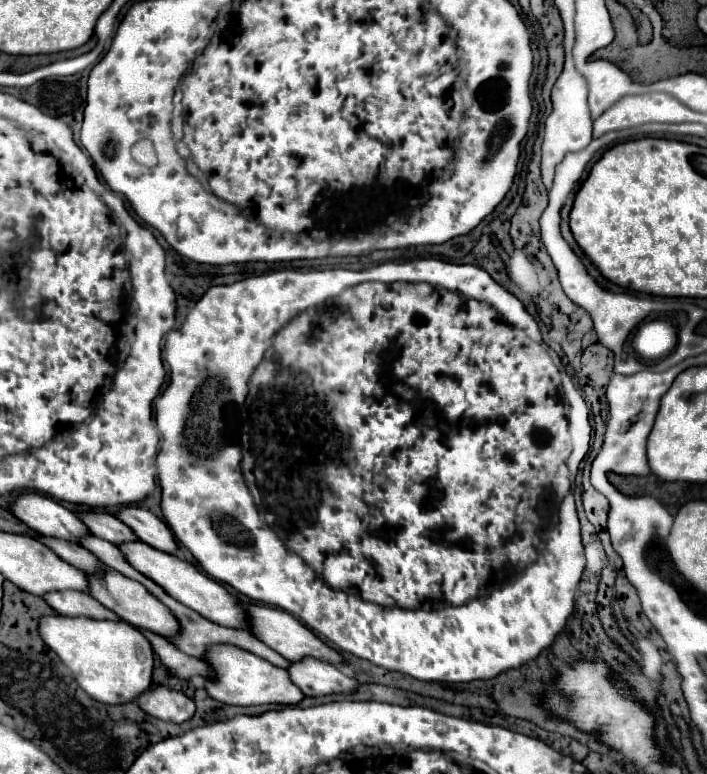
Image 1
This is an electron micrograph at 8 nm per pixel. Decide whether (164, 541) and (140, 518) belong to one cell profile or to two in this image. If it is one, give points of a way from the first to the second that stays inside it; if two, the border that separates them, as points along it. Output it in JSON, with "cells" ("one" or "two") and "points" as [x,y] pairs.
{"cells":"one","points":[[155,533]]}

